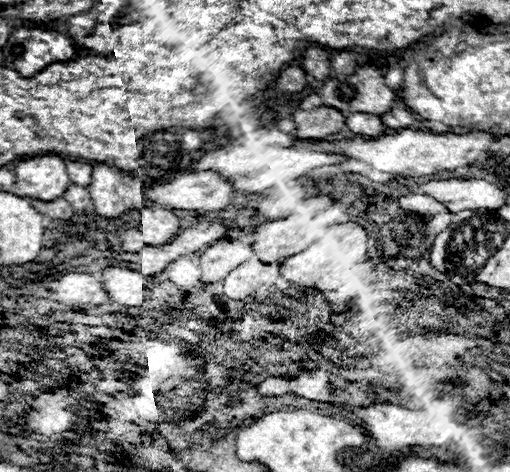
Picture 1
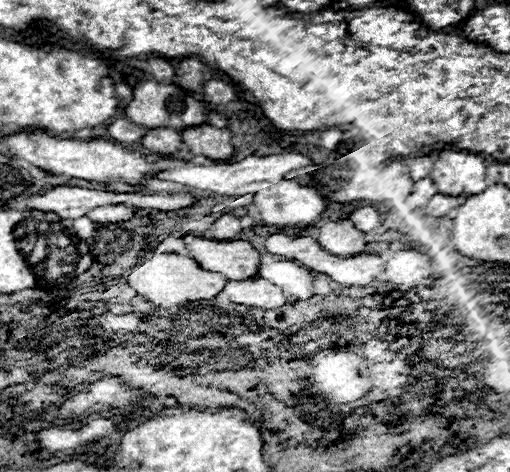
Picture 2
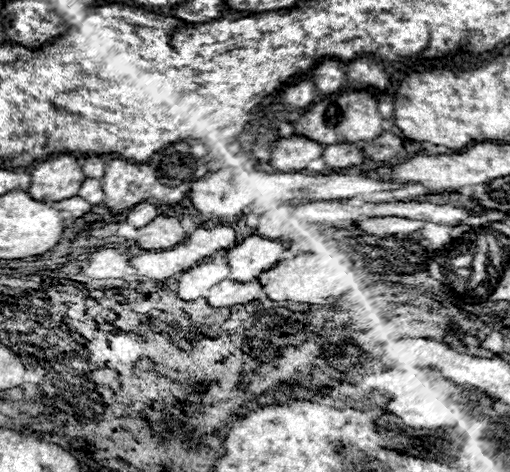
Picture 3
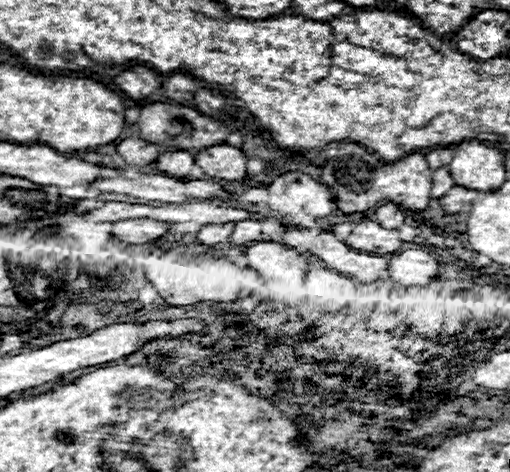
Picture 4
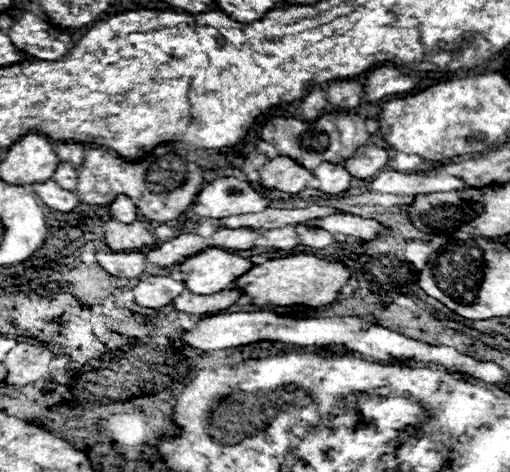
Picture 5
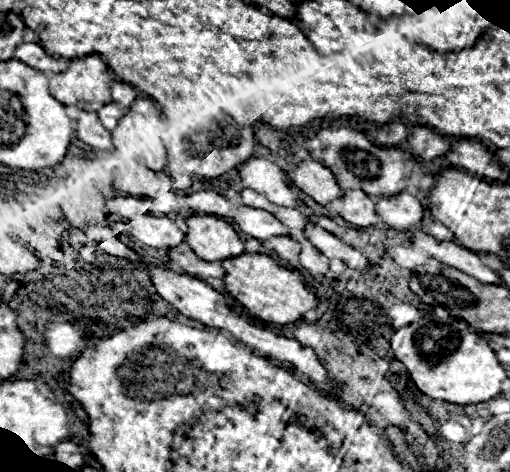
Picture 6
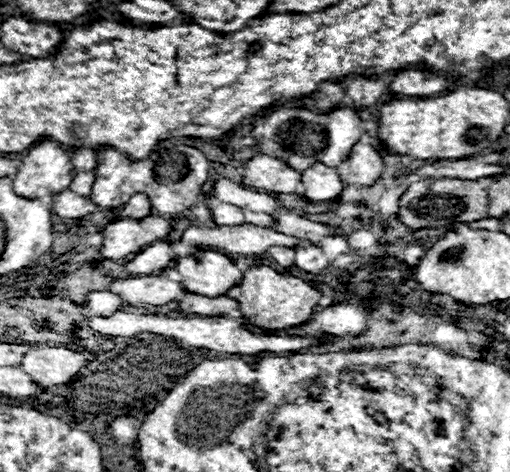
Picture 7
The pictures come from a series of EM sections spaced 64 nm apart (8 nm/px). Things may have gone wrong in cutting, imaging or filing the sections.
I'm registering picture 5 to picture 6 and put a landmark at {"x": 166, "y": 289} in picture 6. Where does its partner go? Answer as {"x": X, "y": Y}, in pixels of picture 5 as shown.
{"x": 188, "y": 339}

